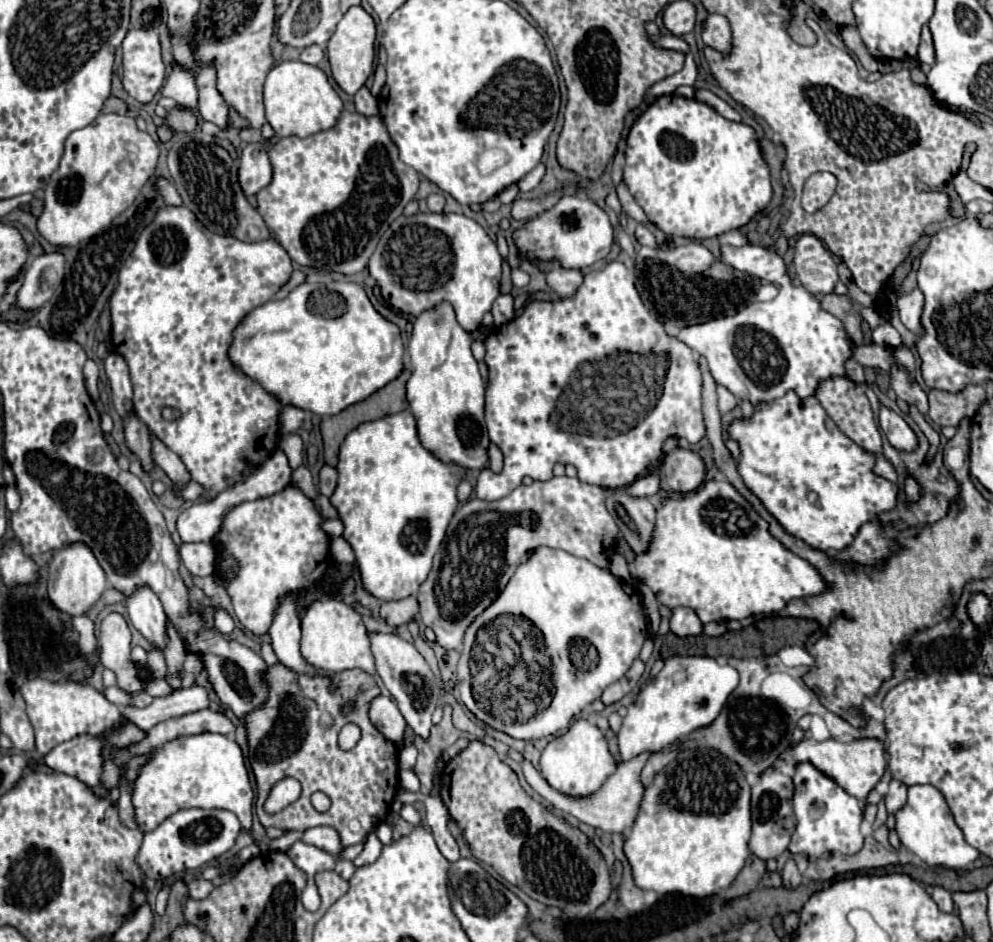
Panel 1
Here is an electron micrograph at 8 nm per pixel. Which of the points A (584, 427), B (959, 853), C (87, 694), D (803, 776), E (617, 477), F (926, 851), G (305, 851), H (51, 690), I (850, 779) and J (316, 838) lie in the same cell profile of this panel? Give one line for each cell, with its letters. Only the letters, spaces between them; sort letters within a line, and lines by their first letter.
A E
B F
C H
D
G
I
J

